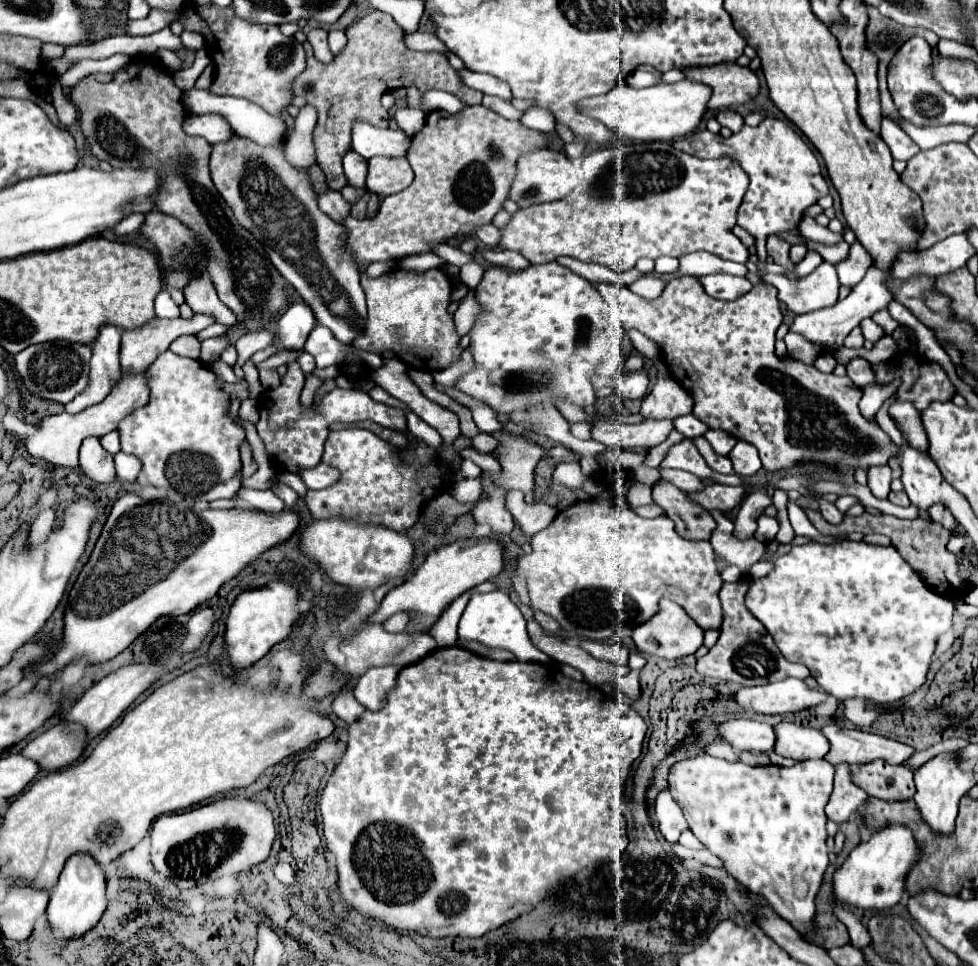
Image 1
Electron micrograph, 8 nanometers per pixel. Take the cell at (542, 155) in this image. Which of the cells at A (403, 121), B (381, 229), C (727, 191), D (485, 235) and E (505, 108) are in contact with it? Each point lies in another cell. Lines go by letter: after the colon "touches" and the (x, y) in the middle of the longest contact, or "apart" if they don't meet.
A: apart
B: touches (515, 166)
C: touches (551, 200)
D: apart
E: apart

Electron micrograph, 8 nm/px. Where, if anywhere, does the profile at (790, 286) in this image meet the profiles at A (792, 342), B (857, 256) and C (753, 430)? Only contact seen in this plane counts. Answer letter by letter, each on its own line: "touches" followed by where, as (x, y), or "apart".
A: apart
B: touches (837, 274)
C: touches (776, 290)

